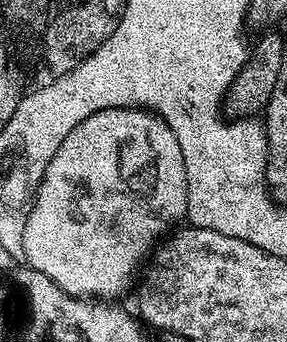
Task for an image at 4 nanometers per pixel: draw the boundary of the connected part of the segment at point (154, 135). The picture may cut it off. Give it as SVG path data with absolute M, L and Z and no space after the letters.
M105 107L103 111L94 113L90 117L86 117L86 121L79 123L62 141L62 145L58 145L58 151L54 153L50 165L46 165L46 173L42 177L40 188L36 191L36 197L32 200L32 208L26 217L26 229L22 229L23 262L31 270L46 273L46 277L50 277L50 281L54 281L54 285L62 288L65 295L114 301L116 300L114 298L131 285L132 274L135 273L136 266L138 266L138 271L141 264L149 258L153 248L157 246L158 240L169 234L170 228L173 226L171 223L175 219L183 220L187 213L186 165L182 161L182 149L178 149L178 137L174 137L170 125L166 125L166 121L160 118L156 112L143 107Z

